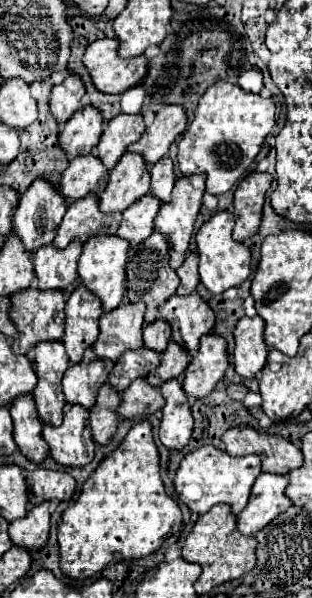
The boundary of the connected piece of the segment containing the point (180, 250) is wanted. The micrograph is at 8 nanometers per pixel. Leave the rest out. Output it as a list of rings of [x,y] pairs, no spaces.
[[[184,176],[176,180],[172,190],[172,202],[162,204],[154,222],[154,230],[160,232],[170,244],[170,268],[178,268],[190,246],[190,236],[204,196],[202,176]]]

